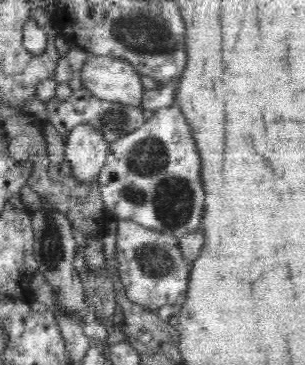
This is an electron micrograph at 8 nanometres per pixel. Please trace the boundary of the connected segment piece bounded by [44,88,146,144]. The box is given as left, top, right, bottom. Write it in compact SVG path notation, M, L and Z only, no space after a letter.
M86 89L74 90L72 94L63 101L60 101L56 97L50 100L44 101L47 106L48 119L47 121L52 124L56 130L65 139L69 135L72 128L76 128L78 124L87 122L88 124L95 126L100 132L104 134L104 139L110 142L121 137L125 133L132 132L134 129L140 128L145 124L144 114L140 106L133 107L122 103L113 103L112 101L105 101L96 98L92 92Z

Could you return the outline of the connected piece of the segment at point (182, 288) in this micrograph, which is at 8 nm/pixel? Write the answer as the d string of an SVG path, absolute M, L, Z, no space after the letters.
M116 219L117 233L114 258L128 300L157 312L164 304L182 307L187 300L192 262L184 260L178 247L180 238L167 232L146 228L135 220Z

